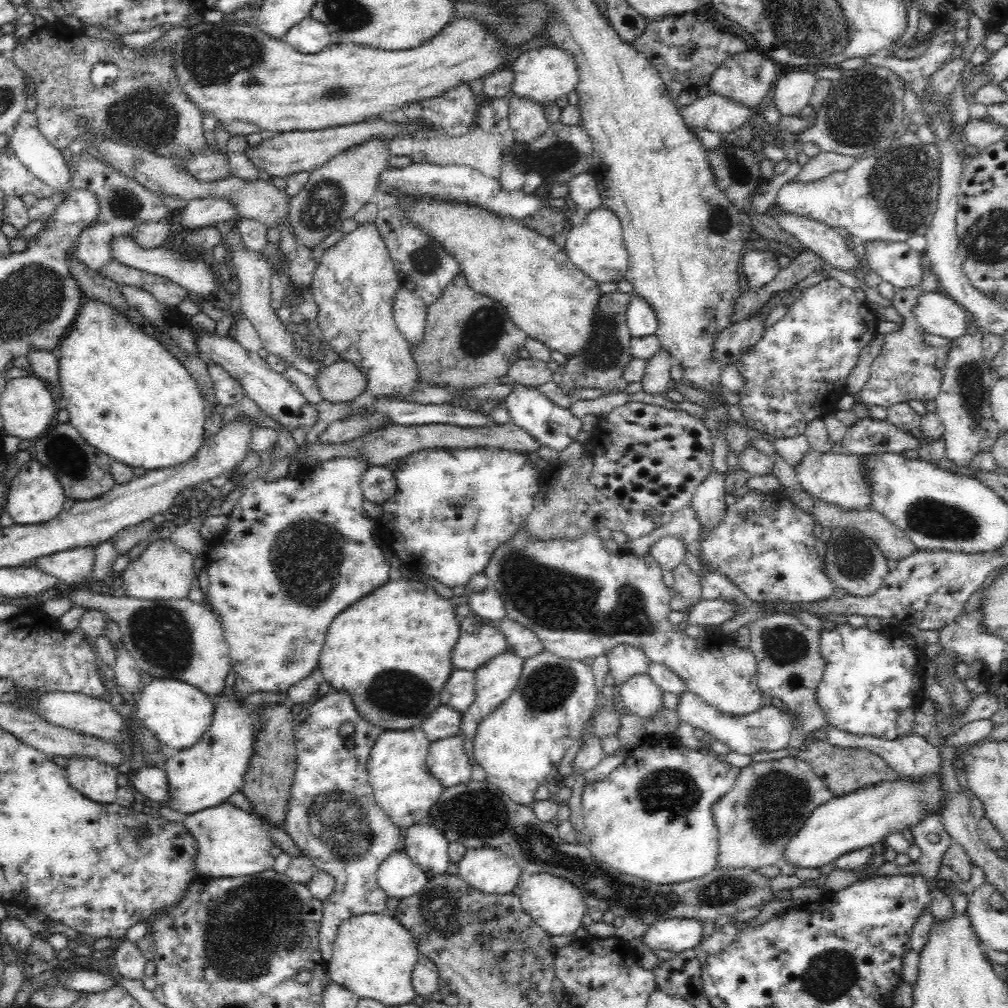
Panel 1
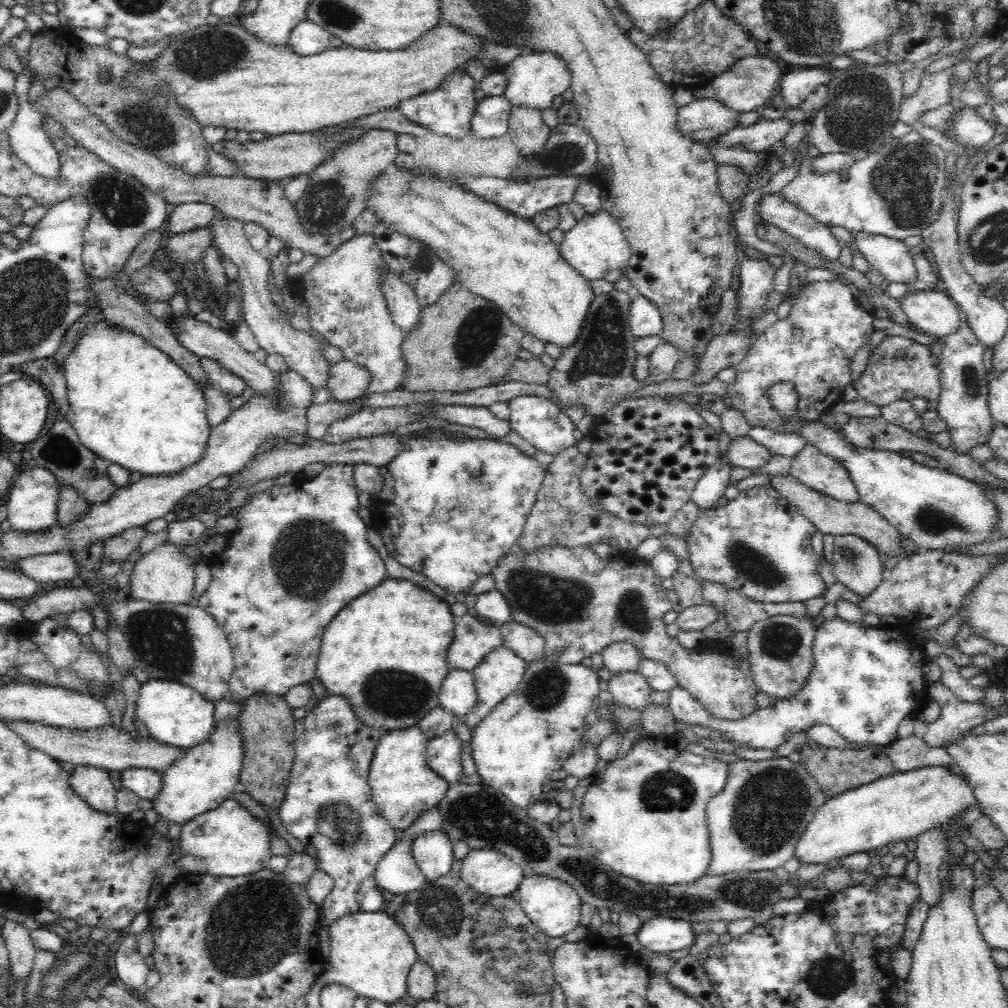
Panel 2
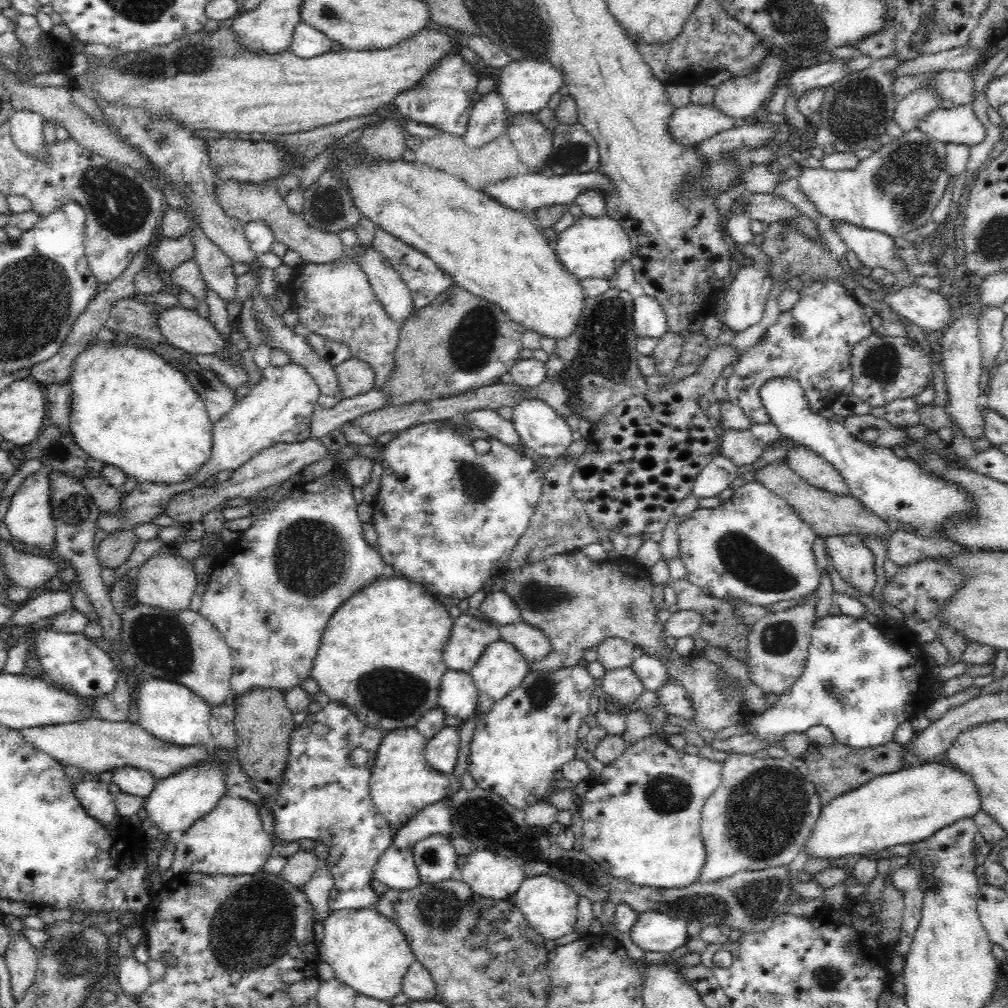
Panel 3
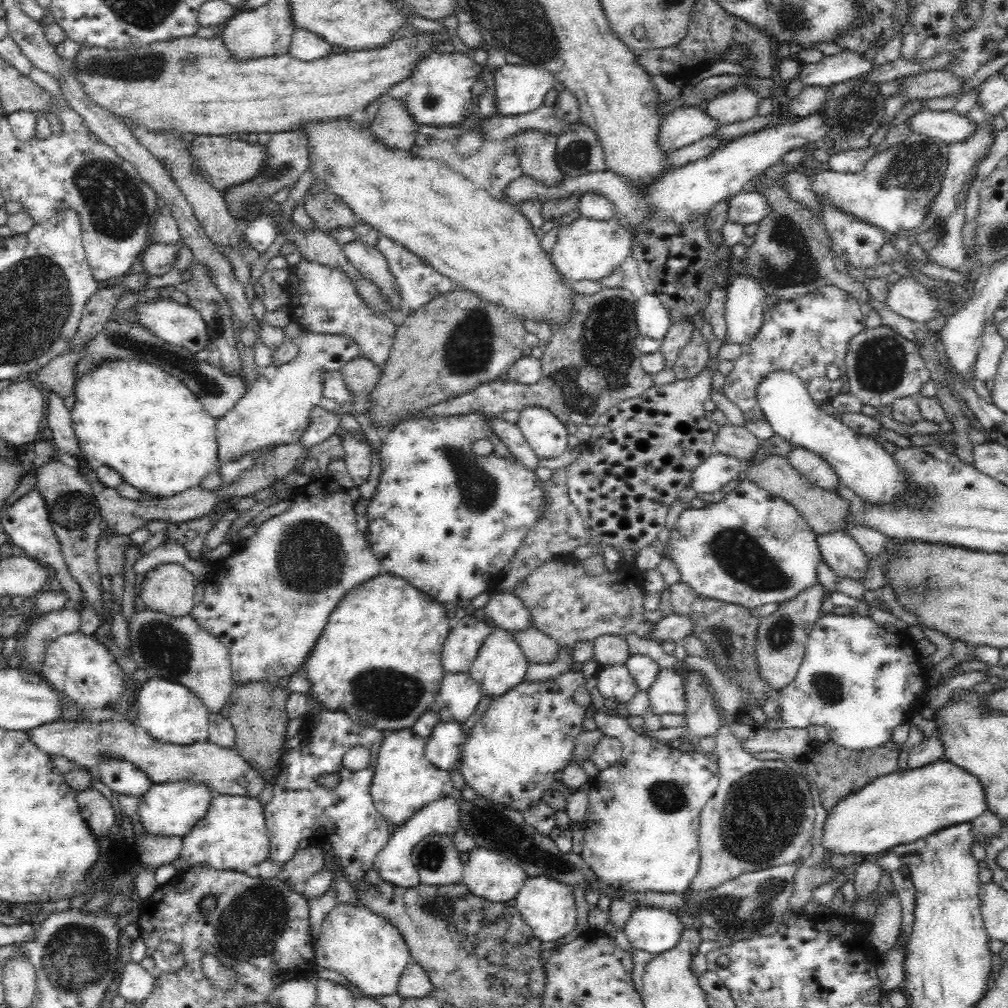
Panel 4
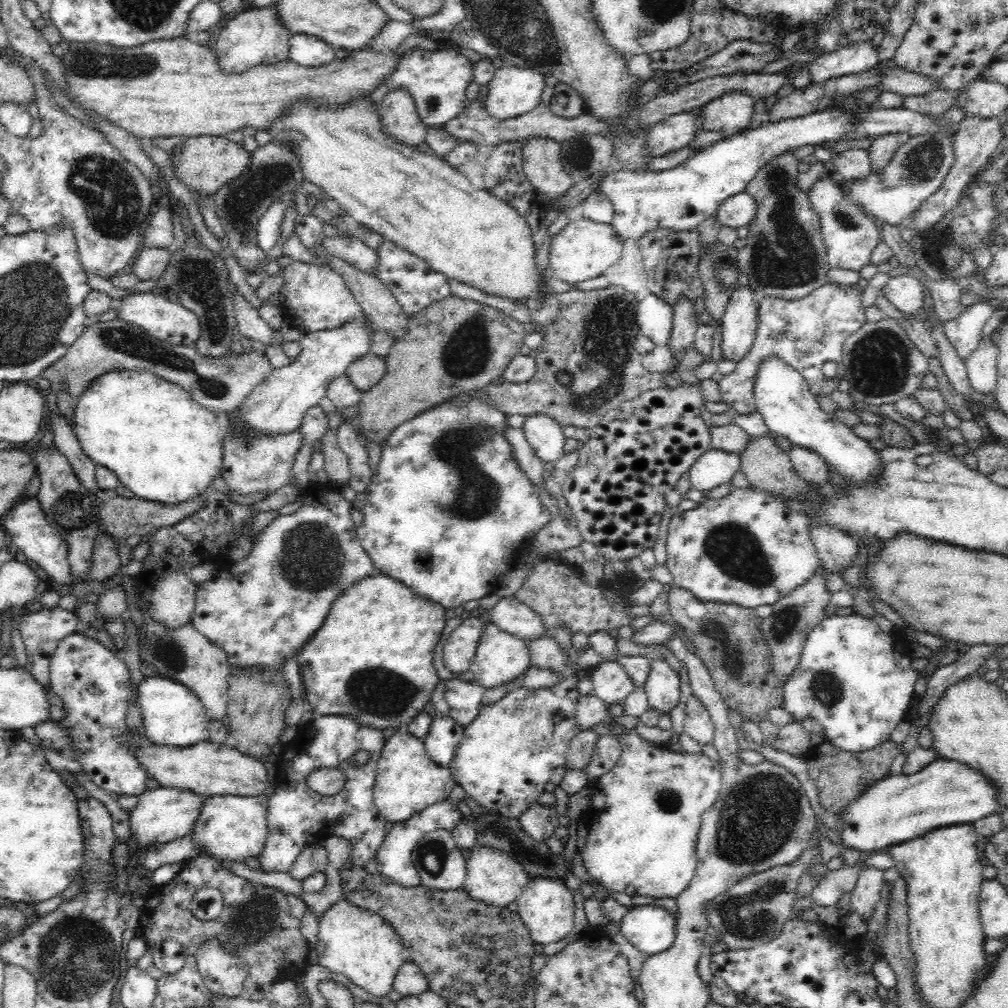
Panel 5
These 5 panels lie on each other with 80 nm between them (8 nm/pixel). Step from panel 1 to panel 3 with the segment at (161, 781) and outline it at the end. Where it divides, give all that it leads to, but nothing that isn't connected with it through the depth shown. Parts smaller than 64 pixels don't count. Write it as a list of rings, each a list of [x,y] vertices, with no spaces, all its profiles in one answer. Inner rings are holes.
[[[120,766],[120,768],[112,768],[108,770],[103,778],[110,783],[114,783],[114,787],[119,792],[128,793],[134,796],[146,797],[157,781],[152,775],[145,770],[134,768],[133,766]]]

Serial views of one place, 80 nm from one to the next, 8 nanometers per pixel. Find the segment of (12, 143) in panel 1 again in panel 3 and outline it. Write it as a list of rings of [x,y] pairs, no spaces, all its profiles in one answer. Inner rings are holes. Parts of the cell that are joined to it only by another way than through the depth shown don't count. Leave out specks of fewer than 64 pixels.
[[[27,110],[14,111],[8,116],[12,139],[22,152],[42,156],[45,146],[42,121],[40,114]]]

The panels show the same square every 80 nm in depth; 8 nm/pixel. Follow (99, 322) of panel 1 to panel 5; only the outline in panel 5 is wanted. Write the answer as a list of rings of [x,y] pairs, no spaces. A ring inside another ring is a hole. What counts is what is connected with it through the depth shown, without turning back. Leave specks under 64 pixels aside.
[[[122,370],[122,372],[110,372],[110,374],[104,374],[100,378],[94,379],[86,388],[86,392],[80,396],[76,406],[74,422],[75,427],[73,430],[75,430],[84,454],[90,457],[95,465],[100,465],[114,472],[119,484],[128,488],[128,490],[132,491],[133,496],[139,499],[174,506],[198,497],[202,498],[213,482],[221,477],[220,472],[222,472],[223,466],[223,444],[221,440],[223,423],[220,415],[209,412],[208,409],[196,403],[182,387],[159,378],[150,372],[125,372]]]

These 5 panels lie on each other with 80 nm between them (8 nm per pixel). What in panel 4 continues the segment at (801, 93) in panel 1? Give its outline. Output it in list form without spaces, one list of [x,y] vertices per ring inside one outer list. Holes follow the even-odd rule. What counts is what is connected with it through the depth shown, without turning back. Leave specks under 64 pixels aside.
[[[841,49],[838,54],[822,56],[817,63],[808,63],[801,68],[796,78],[803,86],[831,87],[833,84],[857,78],[874,68],[873,59],[864,56],[864,52],[852,52]]]

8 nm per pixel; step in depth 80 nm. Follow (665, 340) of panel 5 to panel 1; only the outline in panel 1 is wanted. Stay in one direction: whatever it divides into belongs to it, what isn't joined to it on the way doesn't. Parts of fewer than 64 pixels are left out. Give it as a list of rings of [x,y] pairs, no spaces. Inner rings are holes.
[[[641,296],[631,297],[625,317],[632,337],[651,336],[658,330],[659,320],[656,313],[649,302]]]

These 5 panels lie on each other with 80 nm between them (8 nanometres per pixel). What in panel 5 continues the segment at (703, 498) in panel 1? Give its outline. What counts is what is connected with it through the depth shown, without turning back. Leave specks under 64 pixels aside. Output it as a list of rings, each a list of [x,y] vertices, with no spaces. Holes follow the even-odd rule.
[[[709,448],[695,460],[695,464],[689,469],[691,488],[703,491],[717,485],[729,484],[731,478],[739,470],[738,454]]]

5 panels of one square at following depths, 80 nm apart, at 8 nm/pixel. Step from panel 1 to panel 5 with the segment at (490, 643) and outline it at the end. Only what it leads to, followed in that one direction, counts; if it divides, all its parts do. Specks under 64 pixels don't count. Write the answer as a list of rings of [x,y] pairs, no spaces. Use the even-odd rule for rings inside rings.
[[[468,618],[454,629],[443,647],[443,663],[452,672],[466,672],[476,654],[485,622]]]

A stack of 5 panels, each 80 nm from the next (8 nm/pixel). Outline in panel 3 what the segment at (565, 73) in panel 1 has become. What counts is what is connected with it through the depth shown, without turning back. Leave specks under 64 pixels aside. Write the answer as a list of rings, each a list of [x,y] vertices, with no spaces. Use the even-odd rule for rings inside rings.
[[[519,60],[503,66],[498,74],[496,93],[509,115],[536,113],[548,104],[548,100],[563,85],[562,73],[548,61]]]

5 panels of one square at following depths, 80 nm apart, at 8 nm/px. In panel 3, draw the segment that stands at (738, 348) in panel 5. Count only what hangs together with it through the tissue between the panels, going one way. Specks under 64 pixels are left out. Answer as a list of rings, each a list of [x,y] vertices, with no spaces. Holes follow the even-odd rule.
[[[754,265],[744,266],[730,282],[730,286],[724,289],[725,305],[723,322],[735,335],[761,322],[764,314],[764,306],[768,300],[768,293],[772,287],[770,277],[766,275],[764,268],[756,269]]]

